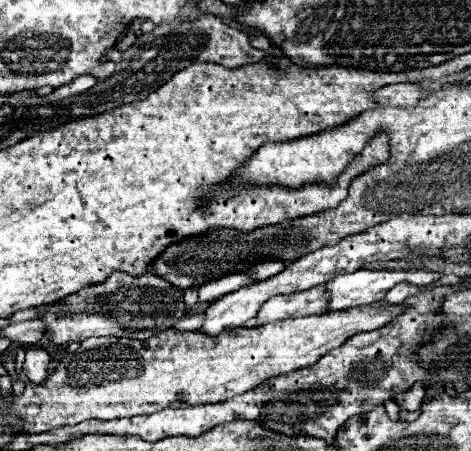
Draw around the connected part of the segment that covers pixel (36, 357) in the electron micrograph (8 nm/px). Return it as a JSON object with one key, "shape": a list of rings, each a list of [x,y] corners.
{"shape":[[[32,346],[26,350],[26,362],[24,362],[24,374],[28,376],[30,382],[40,384],[46,380],[48,376],[48,364],[50,364],[50,356],[44,348],[40,346]]]}

